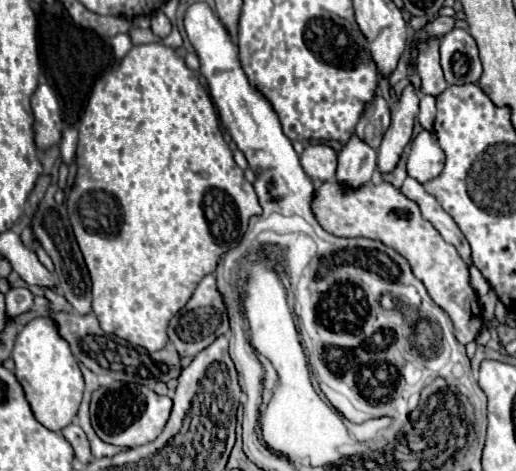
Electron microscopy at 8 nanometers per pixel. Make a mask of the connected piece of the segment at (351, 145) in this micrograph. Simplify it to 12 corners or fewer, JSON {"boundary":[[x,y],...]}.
{"boundary":[[357,136],[339,152],[337,182],[347,190],[373,180],[377,152]]}

